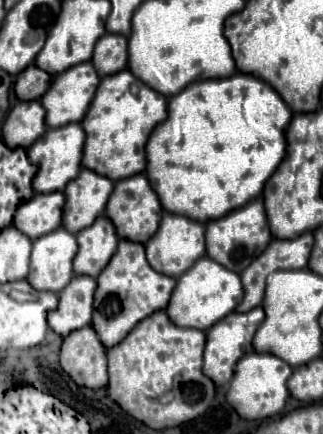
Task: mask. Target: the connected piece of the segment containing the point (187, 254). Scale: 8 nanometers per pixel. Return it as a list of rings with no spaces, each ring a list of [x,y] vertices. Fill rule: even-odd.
[[[164,213],[162,215],[162,223],[158,227],[158,231],[150,237],[150,241],[146,243],[146,257],[150,267],[154,267],[154,271],[170,275],[174,279],[178,279],[184,271],[188,271],[200,257],[204,257],[206,253],[206,243],[204,243],[204,225],[192,219],[186,219],[182,215],[172,215],[172,213]]]

